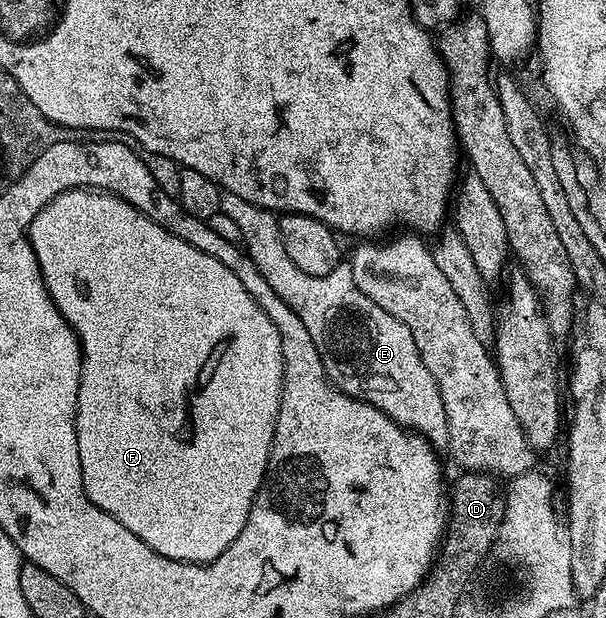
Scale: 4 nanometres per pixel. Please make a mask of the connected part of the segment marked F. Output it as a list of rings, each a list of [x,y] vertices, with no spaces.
[[[72,188],[61,192],[56,198],[49,200],[49,204],[45,204],[45,208],[41,208],[41,212],[37,212],[37,216],[31,217],[31,225],[27,227],[27,241],[30,242],[35,253],[39,271],[43,274],[43,283],[49,292],[50,302],[61,312],[64,322],[68,322],[75,329],[75,335],[78,336],[79,344],[83,348],[83,362],[79,365],[75,427],[77,428],[77,452],[81,456],[81,480],[87,499],[97,508],[104,510],[113,520],[117,520],[119,525],[127,529],[127,533],[133,535],[135,539],[145,540],[145,544],[149,544],[149,548],[153,548],[153,552],[157,552],[169,560],[177,560],[182,564],[192,562],[206,564],[217,560],[217,556],[221,556],[221,552],[225,552],[225,548],[229,548],[229,544],[233,544],[237,540],[237,536],[241,536],[241,528],[245,528],[245,520],[249,520],[253,500],[259,489],[265,485],[265,479],[269,474],[271,445],[275,435],[279,401],[283,395],[281,336],[277,332],[277,328],[273,328],[273,320],[269,320],[269,316],[265,316],[265,312],[257,304],[257,300],[253,300],[253,296],[249,296],[249,292],[245,292],[245,284],[241,284],[239,277],[233,272],[229,272],[229,268],[225,268],[225,264],[221,264],[221,260],[213,260],[213,256],[205,256],[205,252],[201,252],[201,248],[193,248],[193,244],[185,244],[185,240],[181,240],[181,236],[173,236],[173,232],[161,228],[159,222],[153,221],[150,214],[139,210],[132,202],[115,192],[92,192],[87,188]]]

